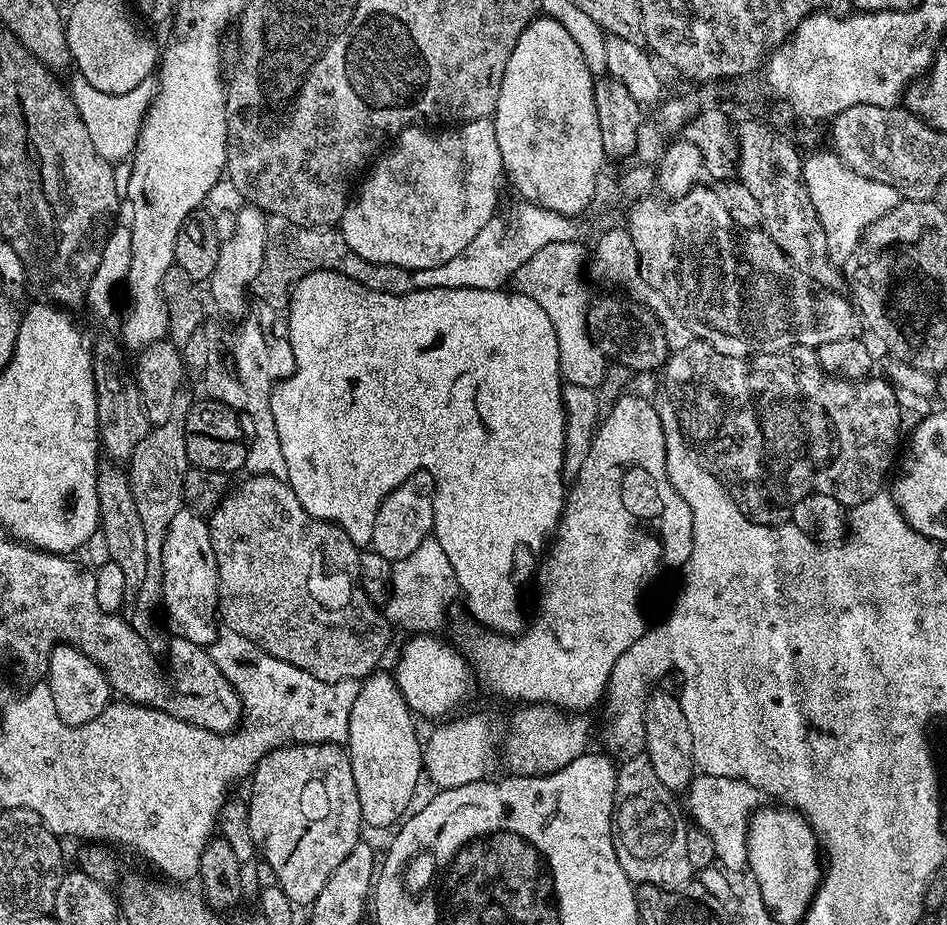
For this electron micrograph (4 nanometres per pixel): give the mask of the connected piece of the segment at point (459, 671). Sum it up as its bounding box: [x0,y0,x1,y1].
[393,633,474,717]

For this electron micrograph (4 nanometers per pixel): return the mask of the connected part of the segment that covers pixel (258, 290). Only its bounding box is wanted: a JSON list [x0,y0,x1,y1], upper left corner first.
[250,216,413,313]

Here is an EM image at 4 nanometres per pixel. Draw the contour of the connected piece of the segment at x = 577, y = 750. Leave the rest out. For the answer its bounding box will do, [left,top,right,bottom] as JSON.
[500,704,590,777]

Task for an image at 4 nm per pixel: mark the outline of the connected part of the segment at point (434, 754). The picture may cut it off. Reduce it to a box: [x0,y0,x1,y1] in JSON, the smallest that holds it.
[422,714,498,790]

